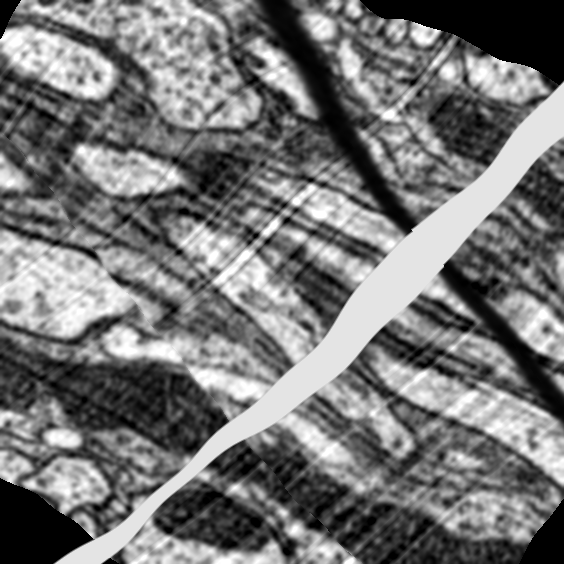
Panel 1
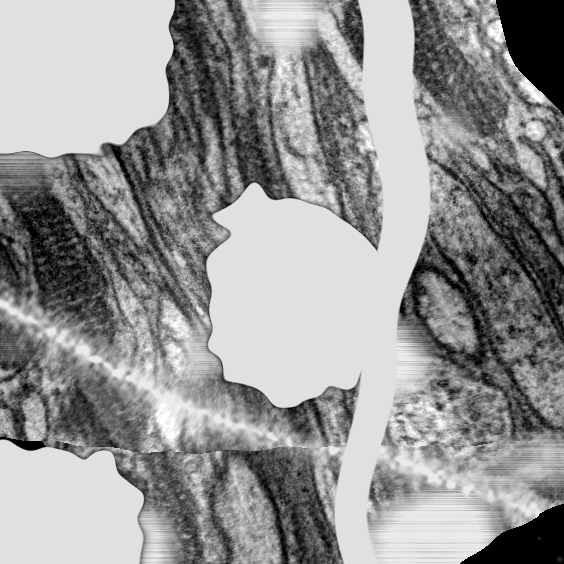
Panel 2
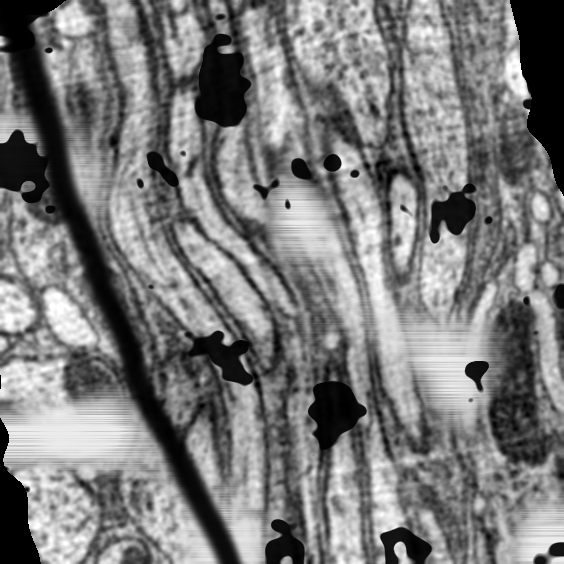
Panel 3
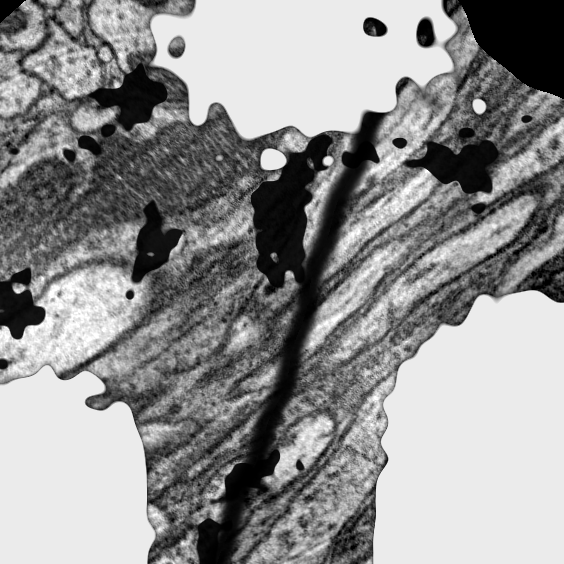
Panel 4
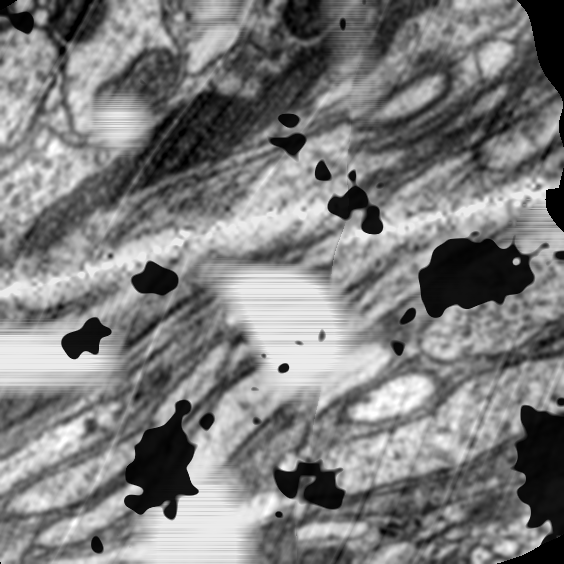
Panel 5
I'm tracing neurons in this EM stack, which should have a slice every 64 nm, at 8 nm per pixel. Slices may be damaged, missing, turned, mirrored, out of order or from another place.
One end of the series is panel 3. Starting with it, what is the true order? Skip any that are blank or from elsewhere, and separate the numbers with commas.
3, 5, 2, 4, 1

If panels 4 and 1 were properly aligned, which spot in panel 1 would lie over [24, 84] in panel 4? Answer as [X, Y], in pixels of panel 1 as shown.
[15, 470]

